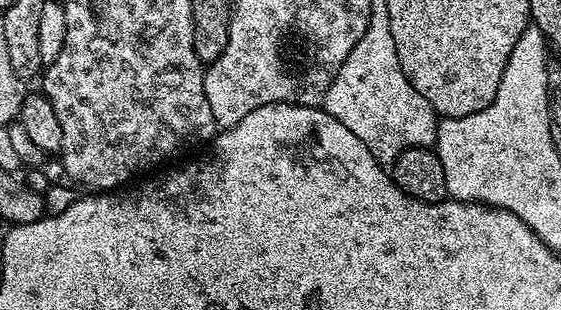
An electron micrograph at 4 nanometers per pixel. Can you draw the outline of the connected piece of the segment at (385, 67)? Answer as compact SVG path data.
M389 33L368 35L362 38L354 49L350 49L350 57L342 61L342 69L334 77L330 89L326 93L323 106L336 116L375 159L381 164L391 165L401 153L411 147L432 147L436 142L438 116L436 110L408 83L404 75L396 79L398 55L388 55Z

